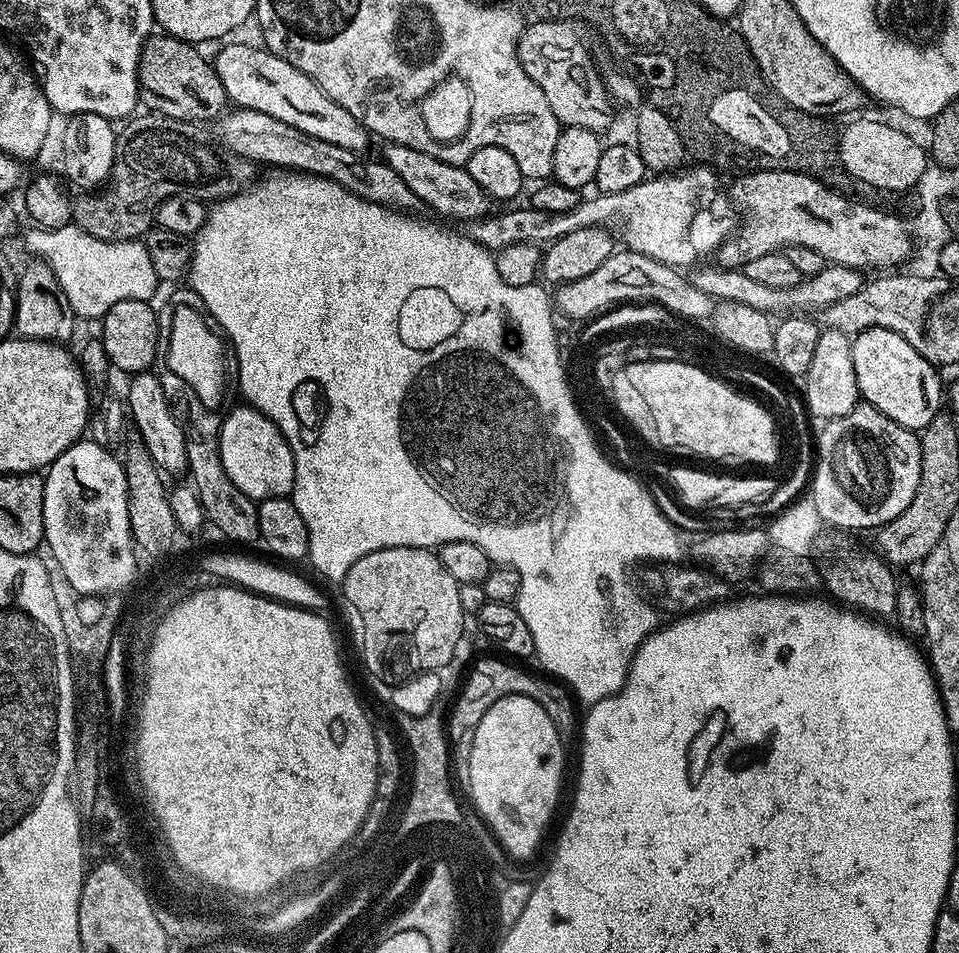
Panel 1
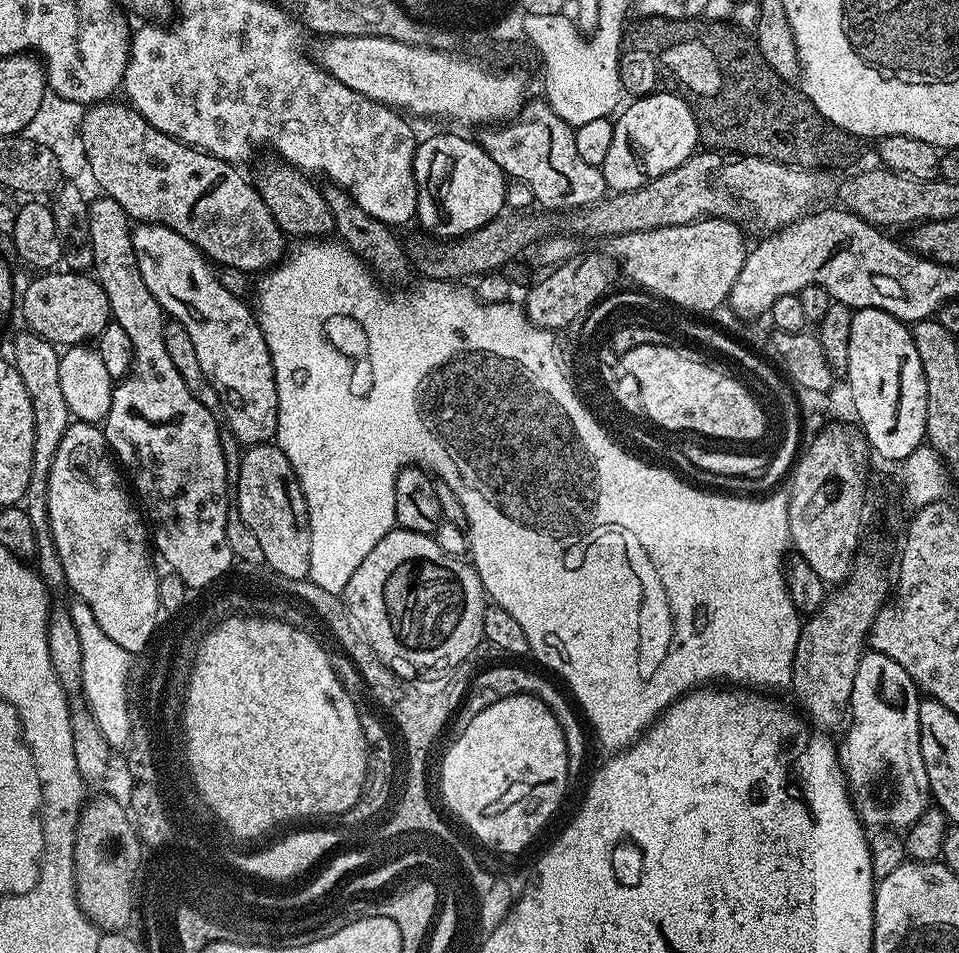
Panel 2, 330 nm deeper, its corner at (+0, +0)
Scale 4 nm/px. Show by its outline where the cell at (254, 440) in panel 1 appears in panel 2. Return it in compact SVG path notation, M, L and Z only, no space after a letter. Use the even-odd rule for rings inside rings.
M137 223L132 230L132 245L136 250L136 261L142 270L142 278L154 294L161 308L175 323L186 326L190 330L190 339L194 342L194 350L198 350L198 362L220 396L222 413L228 419L228 428L244 443L244 446L255 446L275 441L278 426L278 390L274 378L272 355L266 346L266 338L256 321L253 309L248 308L243 299L233 289L223 284L212 273L213 265L207 256L189 240L182 238L174 230L161 224Z

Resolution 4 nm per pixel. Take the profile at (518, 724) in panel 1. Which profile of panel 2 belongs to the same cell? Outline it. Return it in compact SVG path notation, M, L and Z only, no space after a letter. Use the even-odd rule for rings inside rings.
M511 696L485 703L483 707L449 746L438 767L444 771L446 794L453 806L458 806L468 824L483 834L480 844L500 852L520 852L547 826L568 792L566 738L558 718L537 696Z

